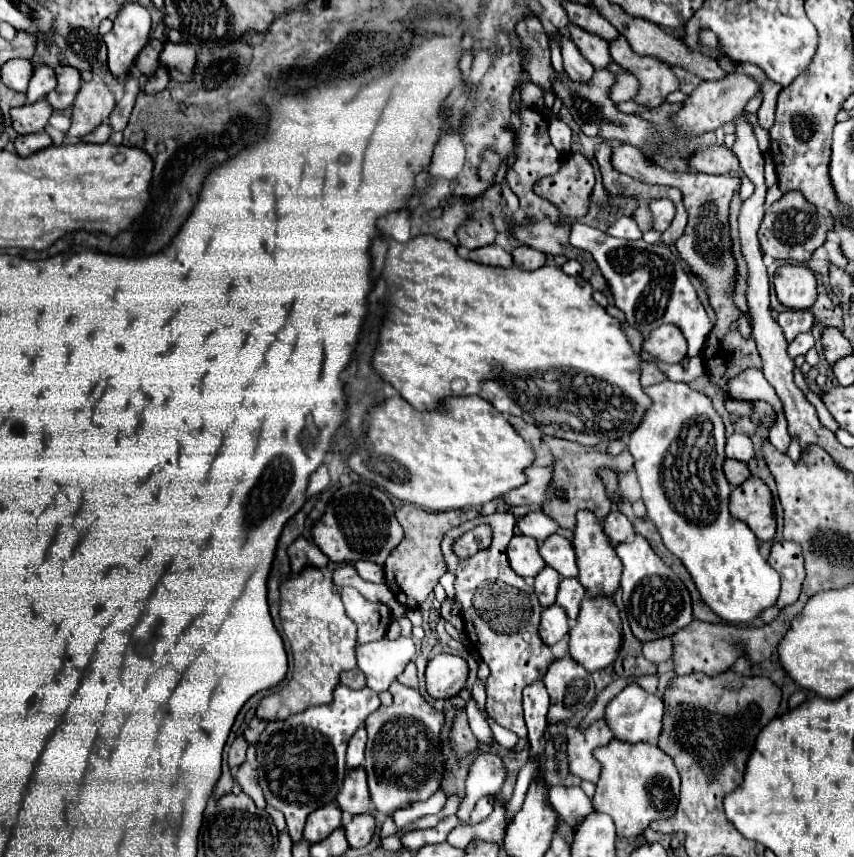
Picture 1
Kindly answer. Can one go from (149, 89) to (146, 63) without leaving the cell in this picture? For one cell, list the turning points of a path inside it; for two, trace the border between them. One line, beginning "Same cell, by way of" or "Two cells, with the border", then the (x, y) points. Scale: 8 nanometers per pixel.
Two cells, with the border (144, 79), (147, 79), (150, 75), (153, 75), (160, 65)

